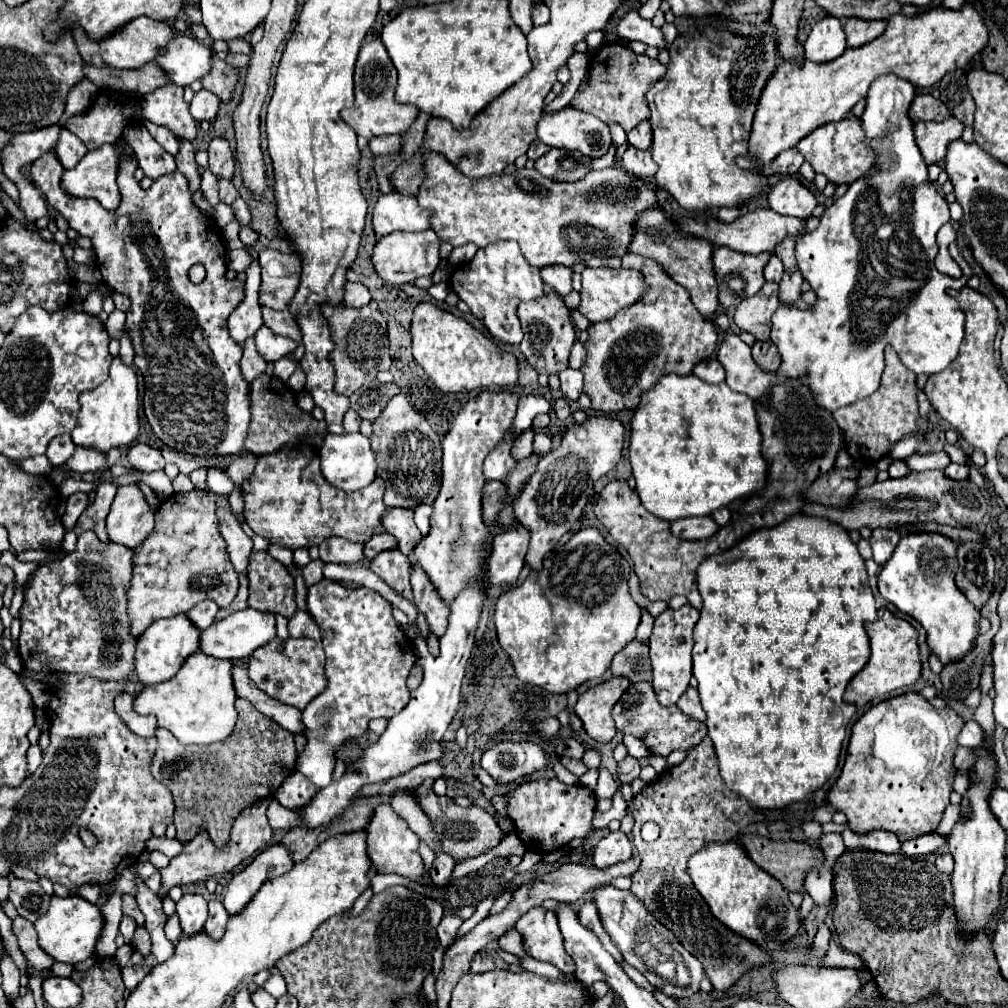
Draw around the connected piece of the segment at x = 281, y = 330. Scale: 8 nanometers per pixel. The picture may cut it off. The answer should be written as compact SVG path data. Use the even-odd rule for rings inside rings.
M262 308L262 316L264 316L264 326L270 328L276 334L288 336L292 340L296 340L297 346L300 346L300 356L304 356L305 348L302 343L302 336L296 320L290 316L290 312L276 312L276 310L264 310Z

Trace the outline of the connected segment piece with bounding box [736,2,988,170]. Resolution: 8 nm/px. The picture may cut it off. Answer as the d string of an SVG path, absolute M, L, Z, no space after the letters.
M966 2L960 10L936 6L912 18L896 14L888 20L882 36L860 48L848 48L832 62L814 64L806 60L802 66L782 60L758 102L750 150L744 158L736 158L736 164L744 170L768 166L782 150L794 148L798 140L808 136L818 126L846 118L854 104L860 98L866 98L872 80L882 74L894 72L896 76L910 80L914 86L930 88L938 84L946 72L968 68L970 62L986 48L986 44L986 24L976 8Z

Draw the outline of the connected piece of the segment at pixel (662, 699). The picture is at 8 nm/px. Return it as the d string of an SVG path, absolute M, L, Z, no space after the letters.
M690 604L678 608L678 610L664 610L654 620L654 630L650 636L650 660L654 670L654 692L662 706L672 706L678 702L678 698L686 692L690 678L692 678L692 630L698 622L700 612L692 608Z

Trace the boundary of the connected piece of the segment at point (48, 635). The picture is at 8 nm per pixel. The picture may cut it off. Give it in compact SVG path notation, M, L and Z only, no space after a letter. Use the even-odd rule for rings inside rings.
M92 532L78 536L76 552L60 562L40 566L26 592L22 614L22 632L18 652L22 666L42 672L58 672L62 666L74 666L74 672L104 680L128 680L134 676L136 638L130 634L126 614L126 592L132 578L132 550L118 544L102 544Z

